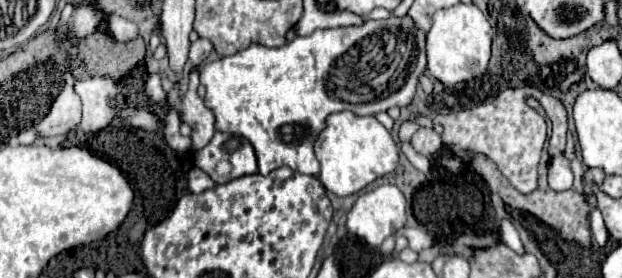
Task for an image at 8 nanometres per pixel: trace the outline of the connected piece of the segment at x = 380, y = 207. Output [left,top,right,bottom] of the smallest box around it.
[346,184,406,248]

